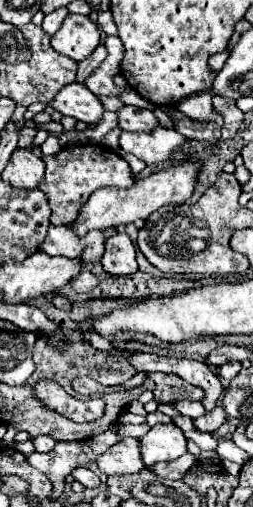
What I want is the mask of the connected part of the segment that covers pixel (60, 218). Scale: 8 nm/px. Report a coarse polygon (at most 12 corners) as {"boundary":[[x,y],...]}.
{"boundary":[[98,143],[42,157],[52,225],[74,223],[100,187],[130,187],[128,163]]}

